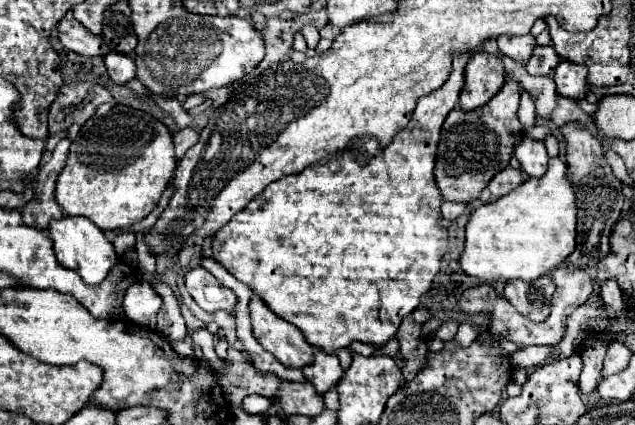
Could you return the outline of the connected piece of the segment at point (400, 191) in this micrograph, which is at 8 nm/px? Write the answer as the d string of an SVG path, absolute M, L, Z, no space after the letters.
M464 51L464 55L460 55L460 53L452 55L452 71L450 71L450 77L444 83L444 87L440 87L436 93L418 101L408 127L404 131L400 131L394 137L394 141L390 145L386 145L382 151L378 151L374 155L374 143L378 143L374 137L358 137L354 141L364 141L364 143L360 143L360 145L356 143L352 147L348 145L340 153L340 159L334 161L334 171L332 171L330 163L314 163L298 175L290 175L286 179L270 183L258 195L258 199L252 199L252 203L248 203L248 207L244 211L236 213L230 223L226 223L220 231L216 231L216 235L212 239L212 257L220 265L224 265L224 269L228 269L238 281L248 283L248 287L270 307L272 313L276 313L284 321L296 325L304 333L304 339L312 347L318 347L326 353L336 353L338 349L348 347L352 341L362 341L362 343L372 343L372 345L382 347L382 345L386 345L386 341L390 337L394 337L402 319L418 307L420 297L430 291L432 279L440 271L440 259L448 251L448 231L440 225L442 195L434 181L434 161L436 161L436 149L438 149L438 139L440 139L440 127L442 127L446 115L458 105L458 93L460 93L460 87L464 85L464 65L468 63L468 59L470 59L468 51Z

